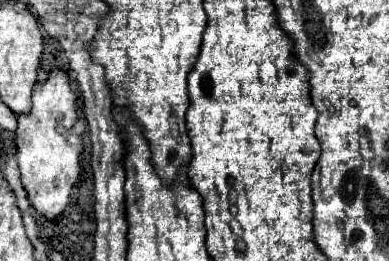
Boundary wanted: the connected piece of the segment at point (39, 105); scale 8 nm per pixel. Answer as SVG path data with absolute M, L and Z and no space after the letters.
M54 69L42 85L36 83L32 93L32 111L26 117L18 117L16 159L22 187L28 193L30 205L46 221L54 221L62 215L70 201L70 191L80 175L82 139L72 133L72 125L76 121L76 93L70 89L66 73L60 69Z

